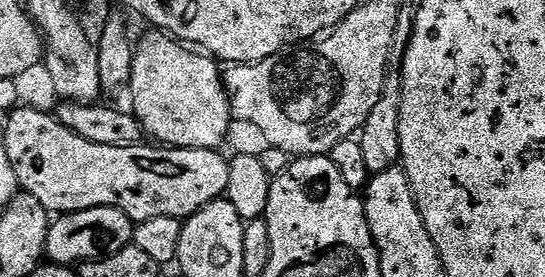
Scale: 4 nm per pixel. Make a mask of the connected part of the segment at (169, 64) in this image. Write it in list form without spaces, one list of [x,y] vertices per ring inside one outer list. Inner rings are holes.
[[[158,30],[148,31],[143,41],[134,45],[135,57],[131,71],[130,111],[137,117],[144,133],[151,136],[152,141],[172,148],[214,148],[227,136],[233,125],[231,115],[231,99],[227,96],[227,87],[223,84],[223,72],[220,65],[212,57],[196,50]]]

